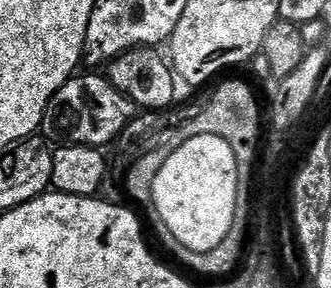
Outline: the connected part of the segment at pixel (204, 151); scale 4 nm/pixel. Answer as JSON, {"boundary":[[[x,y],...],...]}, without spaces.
{"boundary":[[[212,135],[184,139],[178,149],[161,165],[151,186],[151,203],[159,214],[159,223],[185,245],[185,249],[205,253],[217,249],[233,229],[233,217],[239,204],[241,176],[237,173],[237,157],[226,141]]]}

